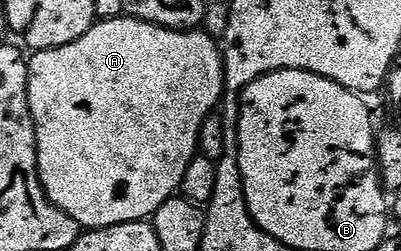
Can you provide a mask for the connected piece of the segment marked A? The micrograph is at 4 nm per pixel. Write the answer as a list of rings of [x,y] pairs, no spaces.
[[[118,18],[115,20],[102,20],[94,23],[93,27],[87,30],[87,34],[83,34],[83,38],[79,38],[75,42],[71,42],[67,46],[59,46],[51,50],[43,50],[42,52],[33,52],[28,57],[29,61],[29,109],[31,110],[31,118],[33,119],[33,129],[35,130],[35,138],[37,139],[37,173],[41,179],[43,190],[47,194],[47,198],[59,210],[63,210],[71,218],[75,218],[75,222],[81,224],[82,229],[92,230],[94,228],[110,228],[111,226],[119,226],[120,224],[130,224],[136,220],[142,222],[148,221],[159,210],[159,206],[163,206],[163,202],[174,199],[178,195],[181,183],[183,182],[183,173],[187,171],[187,166],[193,161],[193,157],[198,155],[199,134],[203,122],[209,116],[214,115],[218,111],[221,97],[225,94],[225,61],[223,59],[222,49],[219,47],[218,41],[209,36],[204,30],[194,30],[191,32],[176,32],[170,28],[161,28],[157,24],[148,24],[142,20],[134,20],[132,18]]]

